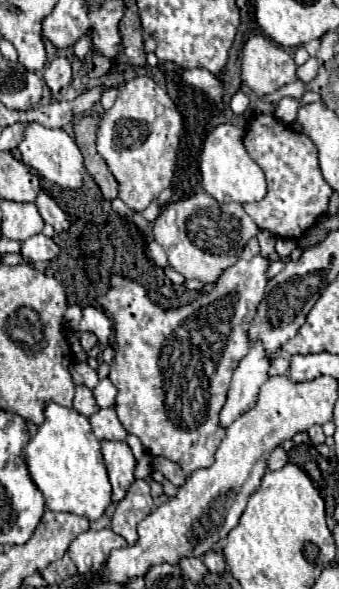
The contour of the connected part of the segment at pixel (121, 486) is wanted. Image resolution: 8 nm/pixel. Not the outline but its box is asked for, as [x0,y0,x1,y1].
[101,441,135,501]

